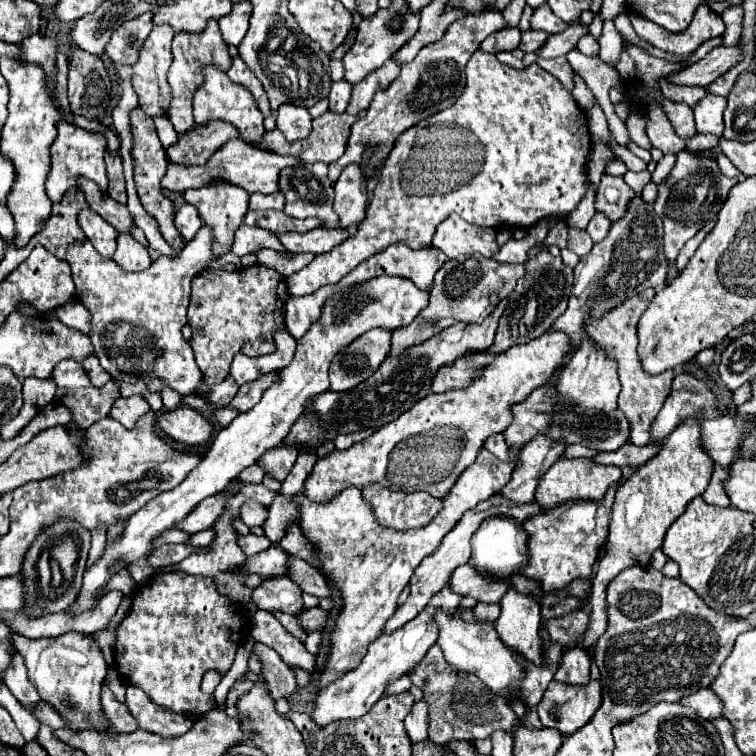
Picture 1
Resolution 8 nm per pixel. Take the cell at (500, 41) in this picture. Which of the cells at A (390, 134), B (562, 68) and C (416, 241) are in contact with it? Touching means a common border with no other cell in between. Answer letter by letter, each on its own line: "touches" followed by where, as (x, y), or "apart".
A: touches (491, 33)
B: apart
C: touches (487, 53)

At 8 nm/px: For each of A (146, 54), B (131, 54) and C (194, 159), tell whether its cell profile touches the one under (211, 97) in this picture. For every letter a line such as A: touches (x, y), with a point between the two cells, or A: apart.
A: apart
B: apart
C: touches (222, 119)

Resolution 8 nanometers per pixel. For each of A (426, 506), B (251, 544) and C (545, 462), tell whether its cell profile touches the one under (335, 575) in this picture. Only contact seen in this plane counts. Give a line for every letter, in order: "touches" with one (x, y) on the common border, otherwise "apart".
A: touches (393, 528)
B: apart
C: touches (508, 481)

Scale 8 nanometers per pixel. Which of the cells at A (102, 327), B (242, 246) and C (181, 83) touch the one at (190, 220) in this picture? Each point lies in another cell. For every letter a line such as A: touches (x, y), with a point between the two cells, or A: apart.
A: touches (196, 233)
B: apart
C: apart

